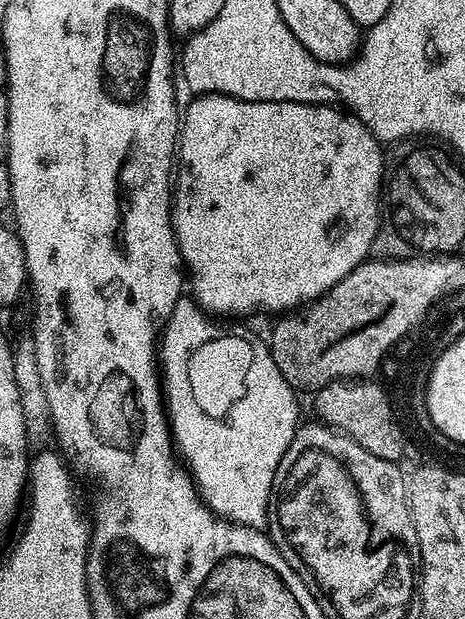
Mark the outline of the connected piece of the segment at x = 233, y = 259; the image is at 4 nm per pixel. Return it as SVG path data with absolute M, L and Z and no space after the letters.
M201 93L201 94L198 94L198 95L197 95L197 96L196 96L196 98L194 98L194 99L197 99L197 100L195 100L195 101L194 101L194 103L193 103L193 104L191 104L191 105L190 105L190 107L189 107L189 108L187 108L187 109L186 109L186 111L185 111L185 108L184 108L184 111L183 111L183 118L182 118L182 119L181 119L181 120L180 120L180 123L179 123L179 142L178 142L178 144L177 144L177 146L176 146L176 148L175 148L175 186L174 186L174 187L173 187L173 188L172 188L172 191L171 191L171 218L172 218L172 220L173 220L173 235L174 235L174 236L175 236L175 237L176 237L176 239L177 239L177 248L178 248L178 249L179 249L179 253L180 253L180 254L181 254L181 262L182 262L182 264L183 264L183 267L184 267L184 270L185 270L185 271L186 271L186 272L187 272L187 287L188 287L188 290L189 290L189 287L190 287L190 289L191 289L191 290L193 290L193 292L191 292L191 295L192 295L192 298L193 298L193 299L194 299L194 300L195 300L195 302L196 302L196 304L197 304L197 306L198 306L198 307L200 307L200 308L201 308L201 310L202 310L202 311L204 311L204 312L206 312L206 313L208 313L208 314L210 314L210 315L212 315L212 316L214 316L214 317L225 317L225 316L221 316L221 315L253 315L253 314L255 314L255 313L256 313L256 311L277 311L277 312L276 312L276 313L288 313L288 312L290 312L290 311L292 311L292 310L294 310L294 309L301 309L301 308L304 308L304 307L305 307L305 306L306 306L306 305L308 305L308 304L310 304L310 303L312 303L312 302L313 302L313 300L315 300L315 299L318 299L318 297L320 297L320 295L326 295L326 293L328 293L328 292L329 292L329 291L330 291L330 290L331 290L331 289L332 289L332 288L333 288L333 286L334 286L334 285L336 285L336 283L338 283L338 282L339 282L339 281L343 281L343 277L347 277L347 273L351 273L351 272L352 272L352 271L353 271L353 270L355 270L355 268L356 268L356 267L357 267L357 266L358 266L358 265L359 265L359 264L361 264L361 263L364 263L364 262L366 262L366 260L368 260L368 259L369 259L369 258L370 258L370 255L371 255L371 252L372 252L372 250L373 250L373 242L374 242L374 241L375 241L375 237L376 237L376 236L377 236L377 231L378 231L378 230L379 230L379 228L381 228L381 217L382 217L382 214L383 214L383 155L382 155L382 159L381 159L381 150L383 150L383 147L382 147L382 144L381 144L381 143L380 143L380 142L379 142L379 141L378 141L378 140L377 140L377 139L376 139L376 137L375 137L375 136L373 136L373 134L371 134L371 133L370 133L370 131L369 131L369 130L367 130L367 128L366 128L366 127L364 127L364 125L363 125L363 124L362 124L362 123L360 123L360 121L359 121L359 120L357 120L357 119L356 119L356 117L355 117L355 116L353 116L353 114L351 114L351 113L346 113L346 112L345 112L345 111L344 111L344 110L341 110L341 109L338 109L338 108L337 108L337 107L336 107L336 106L333 106L333 105L326 105L326 104L324 104L324 103L292 103L292 102L291 102L291 101L243 101L243 100L242 100L242 99L236 99L236 98L235 98L235 97L231 97L231 96L230 96L230 95L219 95L219 94L216 94L216 93Z

